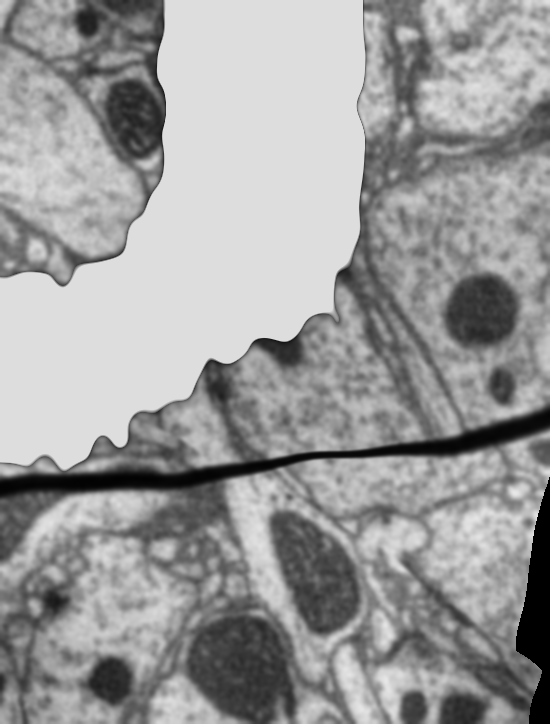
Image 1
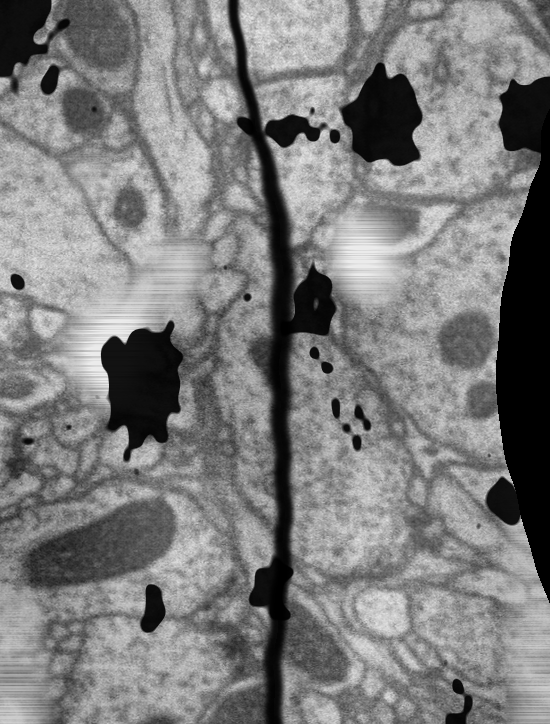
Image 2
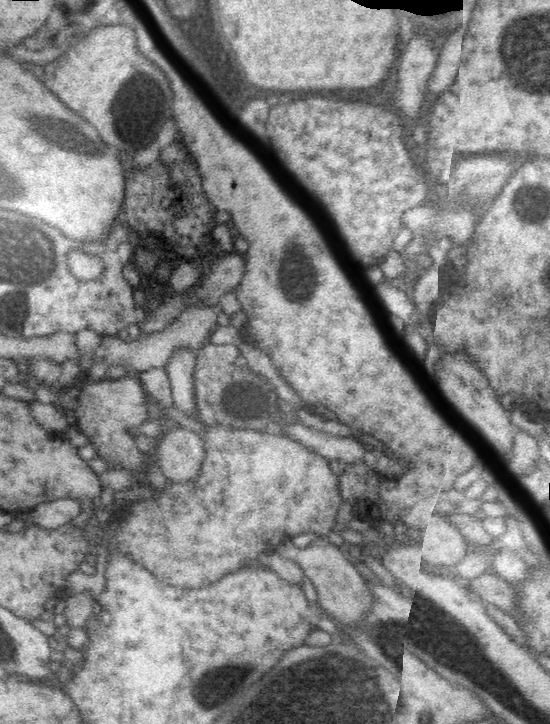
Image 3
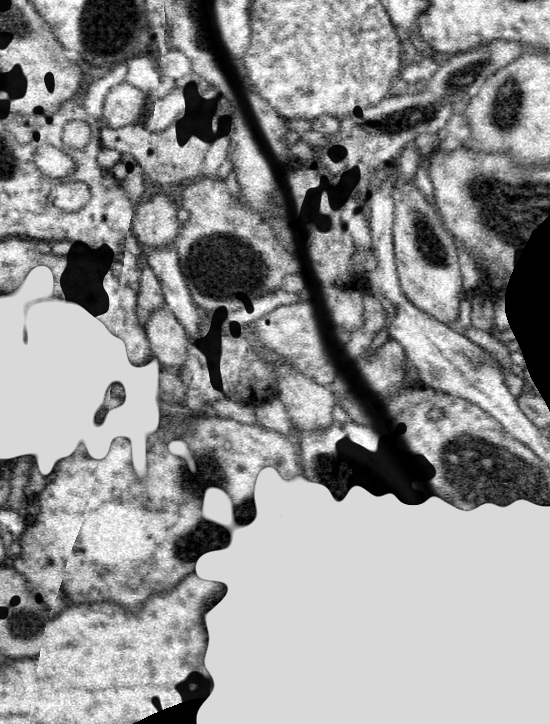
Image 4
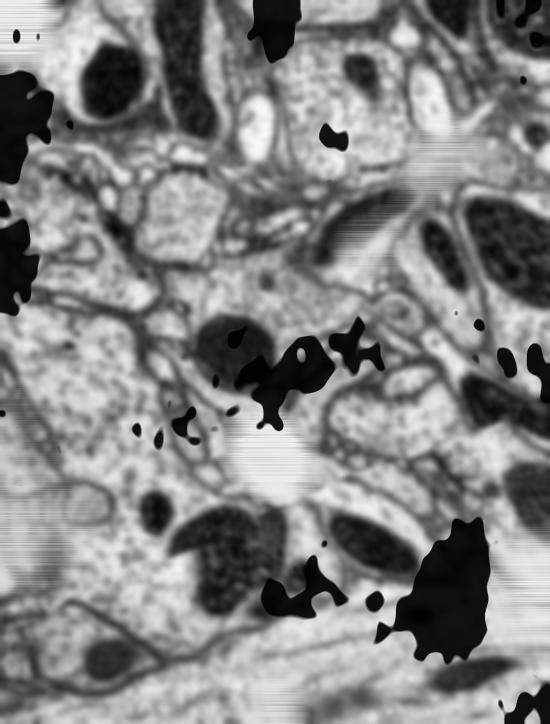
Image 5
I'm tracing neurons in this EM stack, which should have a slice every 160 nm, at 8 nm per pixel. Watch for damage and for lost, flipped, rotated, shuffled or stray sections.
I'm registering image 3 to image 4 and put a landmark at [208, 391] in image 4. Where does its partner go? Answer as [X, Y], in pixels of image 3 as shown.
[235, 525]

